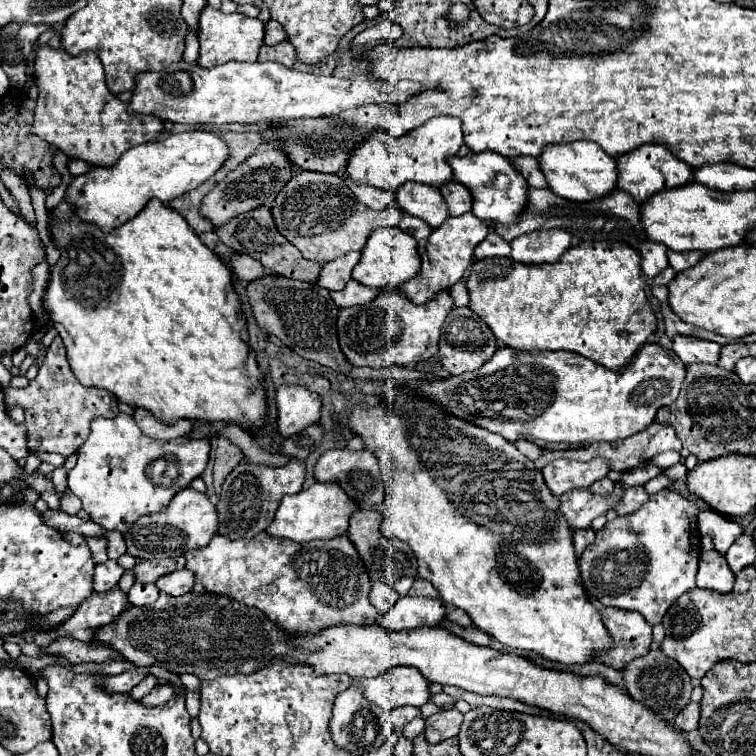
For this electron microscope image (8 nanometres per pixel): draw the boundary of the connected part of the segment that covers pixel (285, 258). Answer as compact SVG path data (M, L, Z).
M255 207L255 209L251 209L243 215L227 221L223 227L215 227L215 233L219 235L219 239L227 247L231 247L237 253L251 255L263 267L267 267L267 269L283 275L283 277L299 279L299 281L307 281L307 283L317 285L317 279L319 279L319 273L321 273L323 265L315 263L315 261L309 261L309 259L303 259L303 255L291 243L287 243L287 239L275 227L271 207Z

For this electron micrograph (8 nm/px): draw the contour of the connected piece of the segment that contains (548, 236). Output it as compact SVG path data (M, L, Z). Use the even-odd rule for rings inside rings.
M535 231L511 241L511 257L519 263L555 263L569 243L567 231Z

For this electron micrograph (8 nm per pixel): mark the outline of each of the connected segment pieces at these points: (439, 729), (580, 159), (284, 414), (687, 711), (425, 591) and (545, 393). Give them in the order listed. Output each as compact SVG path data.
M453 707L453 709L441 709L439 713L427 717L427 727L425 727L425 737L431 743L439 743L447 737L455 737L459 733L463 715Z
M579 141L579 143L557 143L551 147L543 149L543 155L539 155L539 169L543 171L549 189L559 195L565 197L569 201L593 201L599 199L607 193L611 193L611 189L615 189L617 183L617 167L615 167L615 159L611 159L611 155L607 155L599 145L591 143L591 141Z
M281 385L275 393L275 405L281 437L291 437L317 423L321 413L321 397L299 385Z
M689 703L687 707L683 707L683 711L677 715L675 719L675 727L681 731L695 731L697 729L697 721L699 721L699 703Z
M415 579L413 587L409 589L407 595L413 595L413 597L415 595L421 595L421 597L439 597L437 589L429 581L425 581L425 579Z
M645 343L637 355L617 371L597 365L573 351L515 351L513 347L499 347L493 359L479 367L479 371L467 371L441 383L423 383L417 391L441 403L449 413L499 433L507 441L531 439L557 443L553 449L579 449L595 441L621 441L643 431L655 421L659 407L667 407L677 399L685 373L687 367L675 351L663 349L659 343Z

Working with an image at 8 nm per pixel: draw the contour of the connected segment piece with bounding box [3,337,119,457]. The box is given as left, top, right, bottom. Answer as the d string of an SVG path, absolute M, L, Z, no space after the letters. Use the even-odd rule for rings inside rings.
M55 337L45 353L45 361L39 367L37 377L23 391L12 391L8 386L3 389L7 407L23 407L25 411L25 427L29 435L29 451L49 451L61 453L65 457L77 453L77 449L85 443L89 435L89 425L95 417L115 417L117 397L105 389L91 389L77 381L73 375L61 337Z

